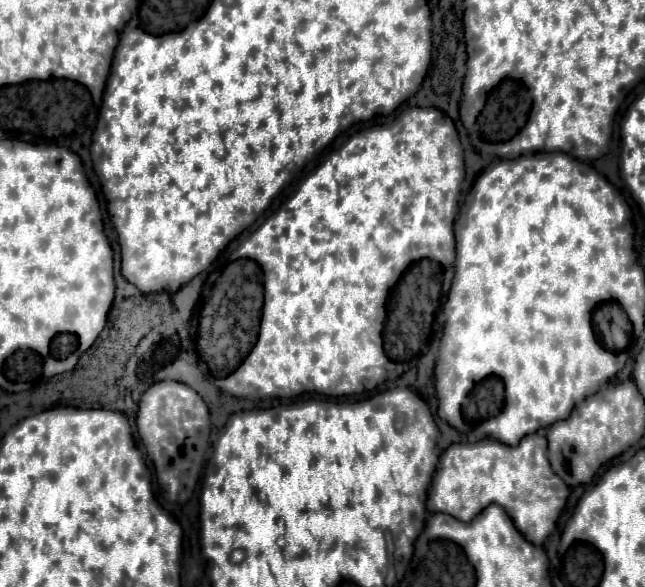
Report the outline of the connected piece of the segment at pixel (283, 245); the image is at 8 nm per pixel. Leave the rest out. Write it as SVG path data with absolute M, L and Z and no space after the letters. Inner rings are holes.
M408 108L389 124L375 125L353 135L348 144L332 152L326 162L304 180L288 205L274 212L254 232L234 239L228 256L236 262L222 270L210 300L202 308L198 328L198 348L202 348L202 358L210 374L214 378L226 376L216 380L222 392L250 400L294 398L310 392L340 398L374 390L378 384L404 374L404 366L400 364L412 366L418 360L418 374L424 372L422 394L434 402L432 368L440 328L430 330L430 326L440 300L442 268L448 270L454 264L454 218L460 184L464 180L462 148L456 136L456 128L444 112L436 108ZM428 338L432 340L432 354L424 360Z

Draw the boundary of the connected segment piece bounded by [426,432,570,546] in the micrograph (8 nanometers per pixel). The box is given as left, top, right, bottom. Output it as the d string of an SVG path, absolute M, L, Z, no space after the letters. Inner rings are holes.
M536 432L524 436L516 446L488 438L474 444L452 444L440 456L426 506L430 512L448 512L456 520L472 520L488 504L498 504L528 542L542 546L554 530L568 494L568 486L548 464L546 438Z

